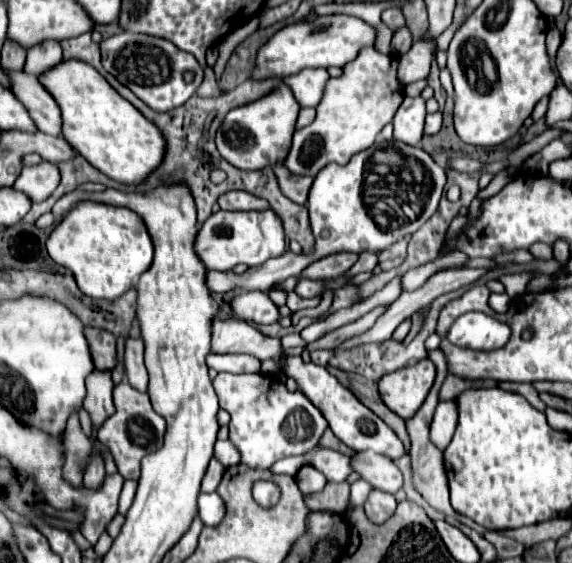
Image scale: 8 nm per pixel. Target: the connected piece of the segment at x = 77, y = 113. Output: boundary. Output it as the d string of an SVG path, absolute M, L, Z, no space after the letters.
M64 60L64 64L42 74L40 82L62 110L64 138L102 174L120 184L140 186L162 164L166 154L166 138L162 136L162 130L124 100L94 68L90 68L90 64Z

